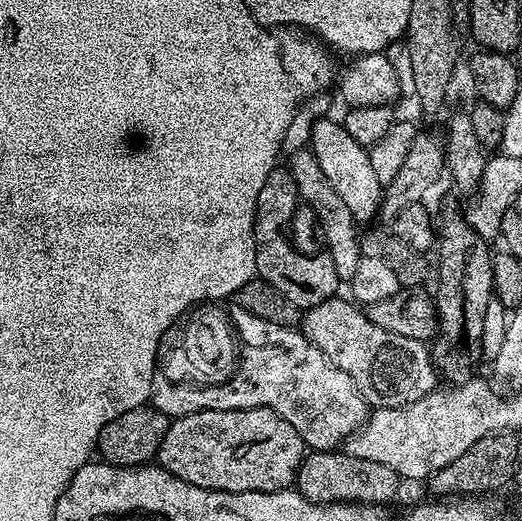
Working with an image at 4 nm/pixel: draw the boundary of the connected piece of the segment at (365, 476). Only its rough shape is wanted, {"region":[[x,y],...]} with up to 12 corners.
{"region":[[338,449],[304,457],[311,502],[387,504],[393,468]]}

